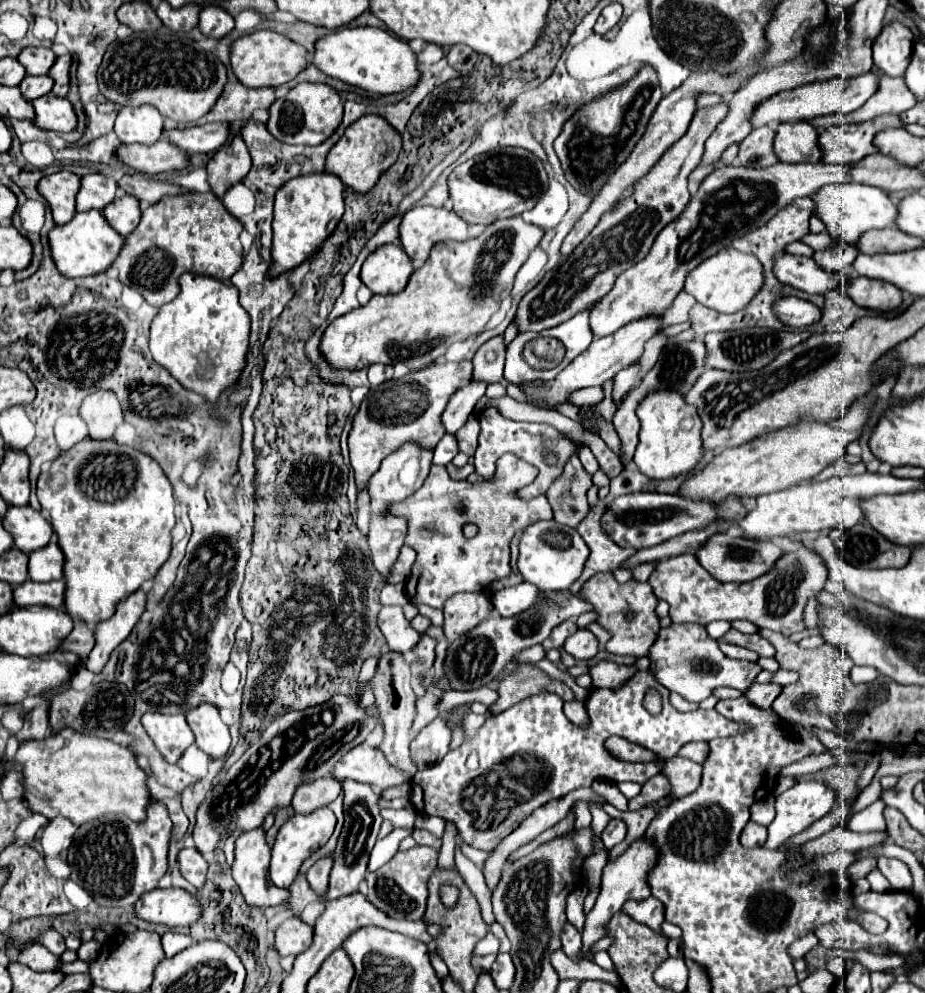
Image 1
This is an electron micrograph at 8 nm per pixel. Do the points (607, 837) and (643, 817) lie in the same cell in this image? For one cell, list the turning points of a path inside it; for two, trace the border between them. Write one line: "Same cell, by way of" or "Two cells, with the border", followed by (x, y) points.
Two cells, with the border (609, 850), (616, 846), (617, 844), (620, 844), (625, 839), (627, 833), (627, 827), (625, 822), (623, 822), (623, 820), (621, 819), (612, 817)

